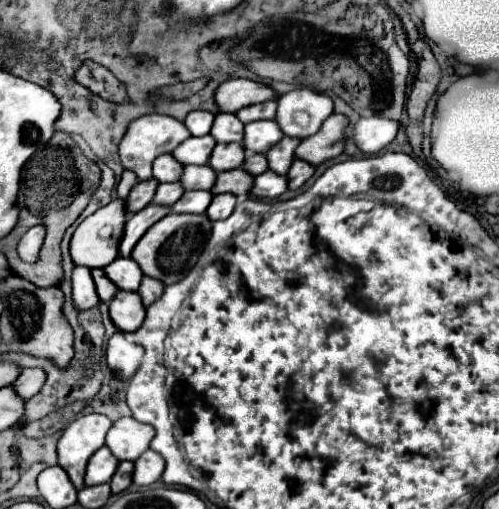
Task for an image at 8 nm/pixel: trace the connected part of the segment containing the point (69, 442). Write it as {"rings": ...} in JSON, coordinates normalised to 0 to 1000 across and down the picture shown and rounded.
{"rings":[[[172,813],[148,825],[116,864],[116,912],[136,927],[152,963],[168,959],[176,900],[208,876],[208,857],[224,829],[204,813]]]}

